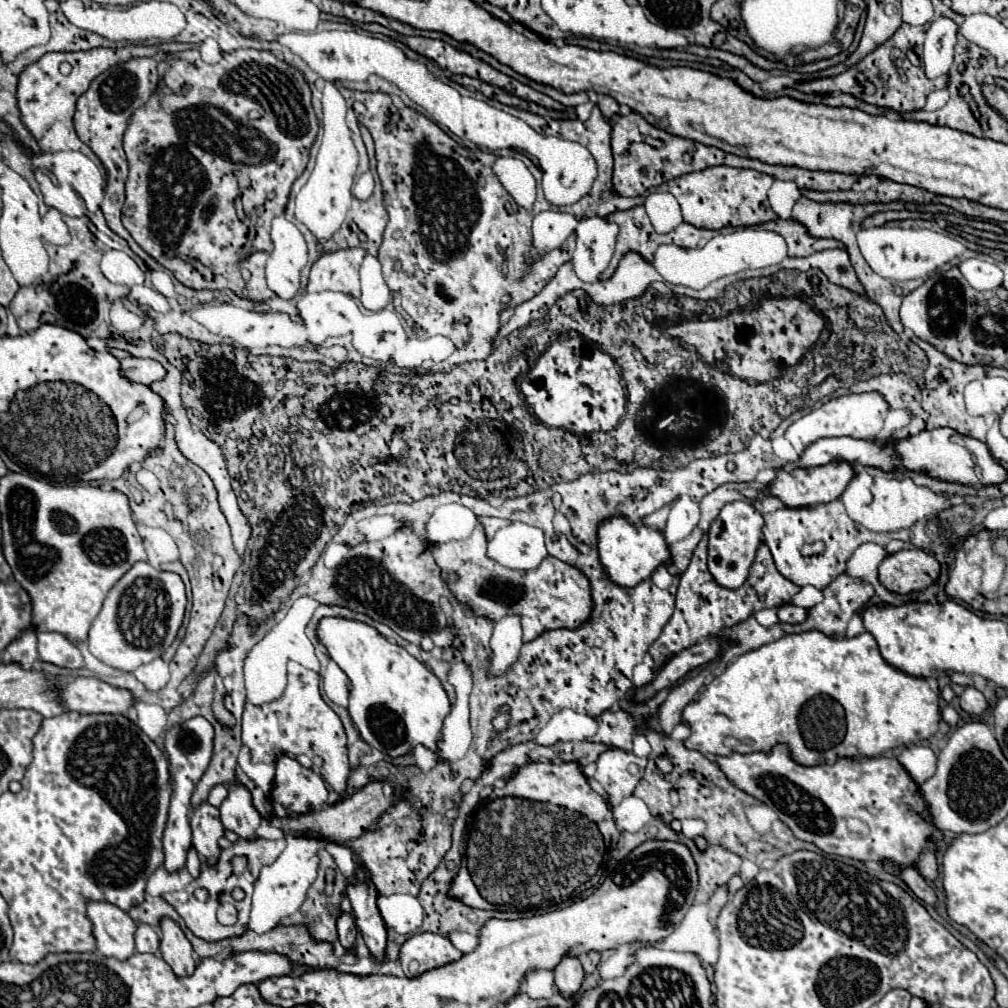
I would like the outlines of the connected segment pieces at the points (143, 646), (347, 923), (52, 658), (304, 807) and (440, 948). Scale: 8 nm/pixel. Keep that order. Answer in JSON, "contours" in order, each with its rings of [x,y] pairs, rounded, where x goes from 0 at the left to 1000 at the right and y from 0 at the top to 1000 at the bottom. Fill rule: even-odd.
{"contours":[[[[146,558],[132,560],[108,585],[102,605],[88,623],[88,647],[110,663],[132,667],[140,659],[158,653],[174,635],[184,609],[184,581],[172,567],[150,563]]],[[[338,905],[334,909],[334,927],[336,927],[336,935],[342,942],[350,942],[350,933],[352,933],[352,925],[354,925],[354,919],[352,919],[352,911],[348,907],[342,907]]],[[[39,627],[39,653],[64,663],[82,663],[82,651],[74,637],[59,627]]],[[[279,750],[271,780],[271,794],[281,798],[291,808],[307,808],[324,798],[322,774],[307,762],[301,762],[293,752]]],[[[418,925],[408,929],[400,938],[396,946],[398,960],[404,970],[416,968],[424,962],[441,958],[445,954],[455,952],[459,946],[445,935],[445,931],[428,927],[428,925]],[[408,956],[414,958],[414,962],[408,962]]]]}

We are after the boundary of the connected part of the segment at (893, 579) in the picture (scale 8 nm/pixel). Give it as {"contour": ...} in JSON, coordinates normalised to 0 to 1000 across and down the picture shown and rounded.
{"contour":[[[894,546],[880,552],[872,562],[872,577],[888,587],[902,589],[918,585],[932,573],[932,558],[916,546]]]}

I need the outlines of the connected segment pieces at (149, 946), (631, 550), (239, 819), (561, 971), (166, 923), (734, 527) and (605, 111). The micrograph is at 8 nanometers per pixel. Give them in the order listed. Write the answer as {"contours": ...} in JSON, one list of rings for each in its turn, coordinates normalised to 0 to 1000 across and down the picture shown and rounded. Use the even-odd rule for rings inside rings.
{"contours":[[[[136,917],[134,923],[134,942],[136,944],[156,944],[156,925],[148,917]]],[[[606,512],[594,518],[592,522],[592,548],[594,558],[600,563],[606,577],[612,581],[632,581],[634,577],[646,573],[648,565],[654,560],[664,560],[664,544],[660,534],[656,534],[654,526],[642,522],[630,522],[620,512]]],[[[231,776],[225,780],[227,788],[217,800],[219,804],[219,815],[225,823],[231,823],[239,831],[253,831],[253,821],[259,817],[259,808],[251,802],[249,786],[239,780],[237,776]]],[[[559,948],[559,952],[551,958],[549,966],[551,966],[553,980],[561,990],[566,990],[576,980],[580,968],[576,960],[576,952],[572,948]]],[[[160,911],[158,925],[160,925],[160,931],[158,931],[160,950],[168,954],[174,966],[180,966],[180,968],[189,966],[191,958],[195,956],[195,950],[182,923],[170,911]]],[[[725,498],[719,500],[713,508],[713,512],[707,516],[703,524],[703,554],[701,554],[701,563],[707,571],[707,575],[717,581],[731,585],[743,571],[743,563],[749,556],[749,548],[757,536],[755,530],[757,524],[757,512],[745,502],[745,498]]],[[[592,93],[592,105],[594,105],[594,109],[600,117],[606,117],[606,115],[614,113],[614,103],[608,101],[608,97],[604,97],[600,93]]]]}

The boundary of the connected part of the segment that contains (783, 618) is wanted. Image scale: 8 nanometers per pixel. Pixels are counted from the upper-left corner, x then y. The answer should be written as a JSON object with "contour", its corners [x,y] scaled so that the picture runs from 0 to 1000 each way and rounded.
{"contour":[[[787,599],[773,601],[771,613],[773,613],[773,617],[783,617],[783,619],[797,617],[799,615],[799,603],[793,603],[793,601],[787,601]]]}

